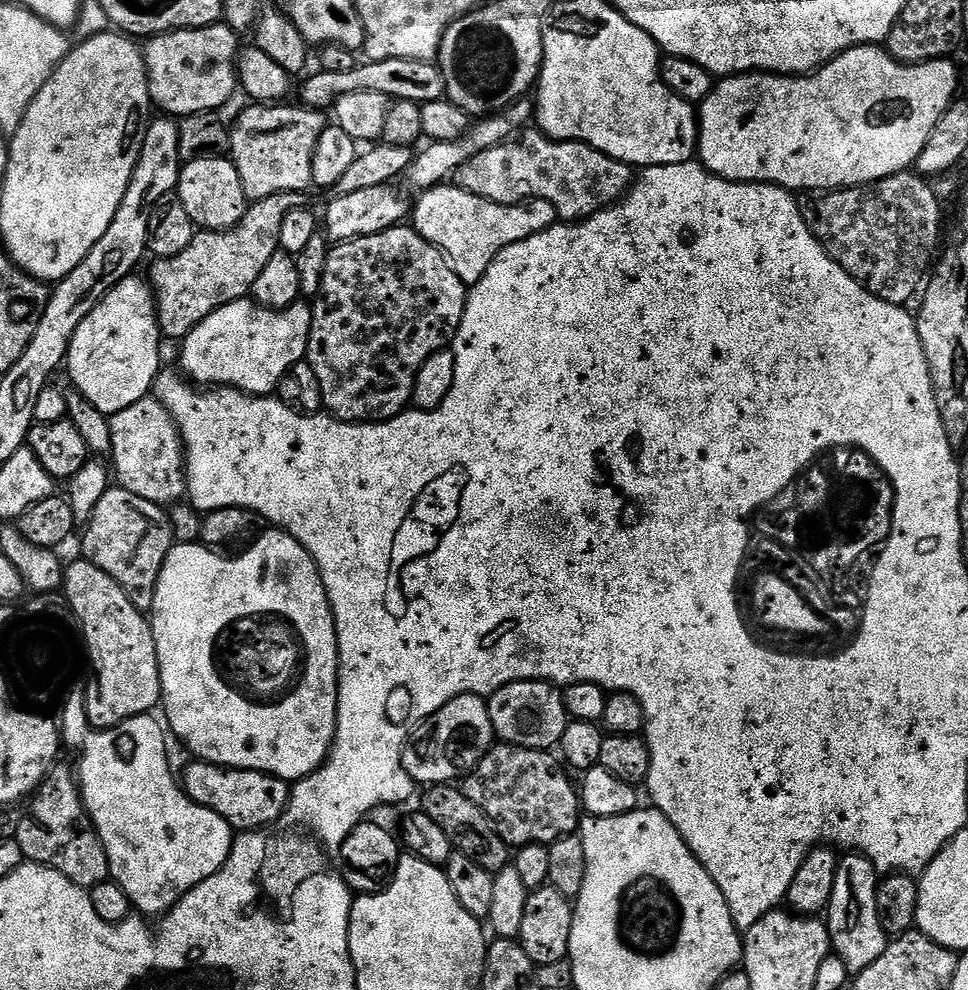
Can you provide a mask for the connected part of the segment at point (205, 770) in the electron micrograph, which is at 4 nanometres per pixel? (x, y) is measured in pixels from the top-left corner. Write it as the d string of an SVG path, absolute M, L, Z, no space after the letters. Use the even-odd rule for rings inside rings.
M193 759L192 765L182 776L182 787L189 798L214 810L237 833L254 832L257 828L267 828L288 808L289 781L279 780L266 772L255 772L245 768L223 768L217 764L208 764L205 760Z

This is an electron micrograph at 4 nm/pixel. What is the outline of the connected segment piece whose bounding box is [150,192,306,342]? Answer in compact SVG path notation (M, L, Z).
M283 192L265 200L249 203L248 213L232 228L227 228L225 232L197 231L190 246L186 246L182 254L153 259L150 283L152 294L156 297L156 317L160 323L161 333L167 339L169 336L170 339L176 340L175 342L183 341L184 337L190 334L190 330L194 330L198 322L214 314L214 310L235 300L245 299L251 293L258 274L262 274L266 262L270 262L270 258L274 258L274 254L280 251L282 221L286 219L286 214L290 214L290 210L295 208L305 207L304 199L306 199L305 193Z

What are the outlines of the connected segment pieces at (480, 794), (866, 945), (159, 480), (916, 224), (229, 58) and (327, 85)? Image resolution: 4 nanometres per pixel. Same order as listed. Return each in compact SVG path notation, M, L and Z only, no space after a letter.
M500 742L462 781L466 798L491 818L500 837L513 849L525 848L528 844L547 846L579 829L582 805L577 785L552 755L548 750L539 752Z
M848 854L836 865L834 890L830 894L830 902L826 909L828 933L832 939L832 952L846 962L849 973L855 974L866 970L877 958L882 958L889 936L882 930L882 922L878 922L878 902L876 886L878 873L865 856Z
M147 396L116 412L109 422L110 460L117 485L161 506L179 503L187 495L187 471L180 429L168 408L156 397Z
M909 170L858 188L837 188L823 193L817 199L820 201L813 206L812 213L807 213L808 227L828 252L828 257L838 262L838 266L842 266L842 270L846 270L846 274L850 274L850 278L854 278L870 294L882 298L882 302L911 305L915 296L917 299L942 244L940 200L928 184L931 183L919 172Z
M223 22L205 28L179 28L176 32L161 32L159 36L151 37L143 45L142 51L153 105L172 118L223 109L223 104L238 92L238 53L242 48L240 40L237 32Z
M386 58L385 60L368 60L357 63L354 70L326 72L316 70L301 90L300 96L305 105L312 110L328 110L346 94L369 92L382 94L389 101L409 100L415 104L429 104L435 100L445 99L444 79L439 63L431 60L411 60L410 58Z

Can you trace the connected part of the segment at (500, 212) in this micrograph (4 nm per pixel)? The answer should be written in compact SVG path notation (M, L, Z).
M448 187L421 191L420 201L411 209L410 220L417 234L443 252L466 286L478 283L506 246L542 234L542 230L551 228L558 220L554 206L545 200L528 198L519 204L495 204L470 194L465 188Z

